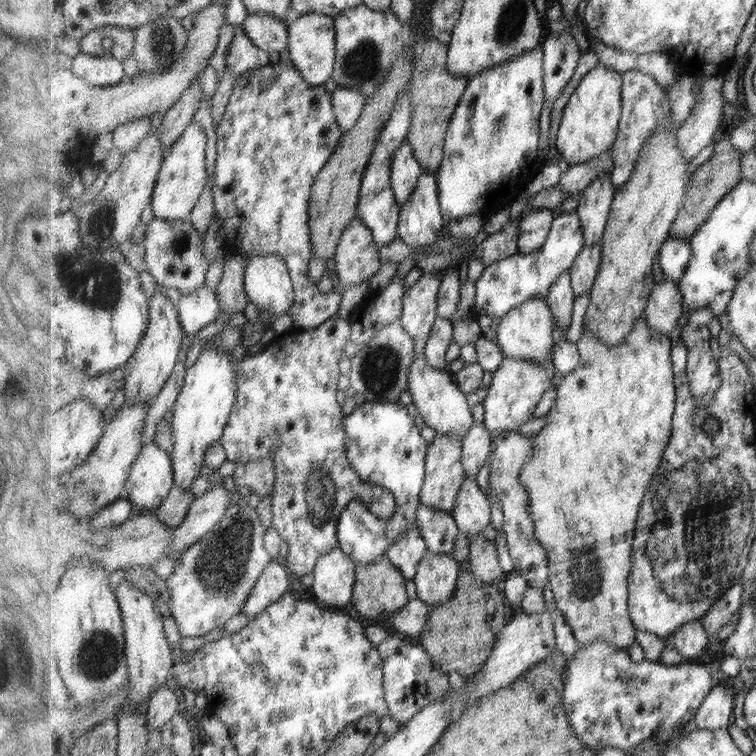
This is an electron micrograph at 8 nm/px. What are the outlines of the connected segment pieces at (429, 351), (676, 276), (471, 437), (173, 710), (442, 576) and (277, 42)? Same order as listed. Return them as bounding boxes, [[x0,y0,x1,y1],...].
[[426,318,453,370],[659,237,691,283],[462,421,494,476],[145,685,182,732],[413,550,461,609],[243,14,289,56]]

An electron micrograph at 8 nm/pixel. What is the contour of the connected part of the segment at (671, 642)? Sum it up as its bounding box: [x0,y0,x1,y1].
[665,620,710,663]

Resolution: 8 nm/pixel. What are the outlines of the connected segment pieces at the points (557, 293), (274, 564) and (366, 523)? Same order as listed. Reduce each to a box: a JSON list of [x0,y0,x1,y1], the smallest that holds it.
[[546,270,576,336],[243,558,289,618],[337,402,427,565]]

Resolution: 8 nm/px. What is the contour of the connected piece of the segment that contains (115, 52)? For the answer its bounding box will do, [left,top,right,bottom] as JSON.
[72,26,136,60]

